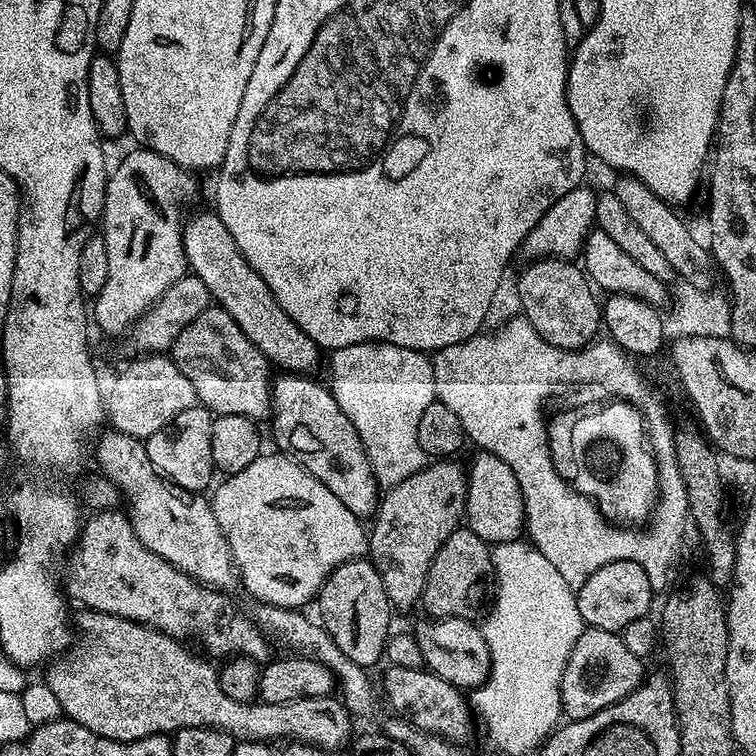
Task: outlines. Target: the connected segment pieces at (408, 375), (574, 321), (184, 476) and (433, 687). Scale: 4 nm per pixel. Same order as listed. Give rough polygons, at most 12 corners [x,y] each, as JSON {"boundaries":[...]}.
{"boundaries":[[[383,341],[331,353],[328,387],[381,487],[425,467],[431,359]],[[536,258],[519,311],[546,342],[584,348],[602,304],[572,260]],[[182,410],[147,440],[150,462],[172,483],[213,483],[214,414]],[[387,665],[395,715],[462,744],[474,728],[461,689],[424,668]]]}

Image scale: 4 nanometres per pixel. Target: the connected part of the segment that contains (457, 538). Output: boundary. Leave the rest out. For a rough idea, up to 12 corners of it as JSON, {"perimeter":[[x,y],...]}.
{"perimeter":[[467,526],[442,542],[426,574],[422,608],[461,615],[489,575],[489,545]]}

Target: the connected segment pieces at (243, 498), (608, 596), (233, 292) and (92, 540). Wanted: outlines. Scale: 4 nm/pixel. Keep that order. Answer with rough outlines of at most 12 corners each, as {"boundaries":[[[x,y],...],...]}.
{"boundaries":[[[297,460],[221,479],[214,518],[242,588],[303,609],[368,552]],[[636,562],[595,570],[575,589],[585,625],[619,633],[653,610]],[[215,211],[185,219],[191,275],[288,374],[321,348],[278,306]],[[123,511],[89,516],[66,592],[93,612],[269,659],[229,593],[146,550]]]}

